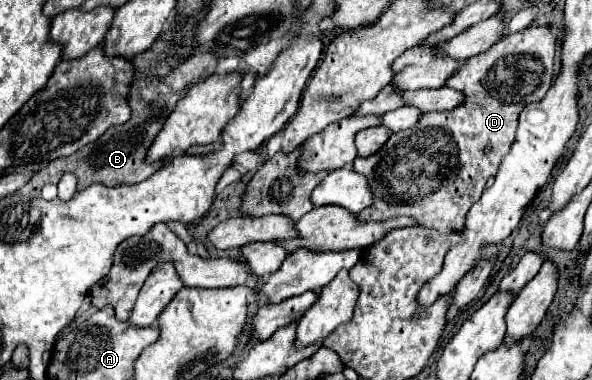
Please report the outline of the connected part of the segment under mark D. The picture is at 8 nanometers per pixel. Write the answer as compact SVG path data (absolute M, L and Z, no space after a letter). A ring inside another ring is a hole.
M529 27L515 35L507 35L497 41L491 49L481 55L467 59L449 79L447 87L463 93L465 101L445 113L425 113L419 123L409 127L407 131L399 131L387 139L387 143L371 157L357 157L353 161L353 169L363 173L371 183L373 205L363 209L357 219L359 221L381 221L393 217L413 217L417 225L431 227L439 233L459 233L465 227L467 211L473 203L477 203L479 195L485 189L489 177L493 177L509 153L515 131L519 123L519 113L523 105L541 101L551 87L553 81L553 57L555 57L555 33L549 27Z

